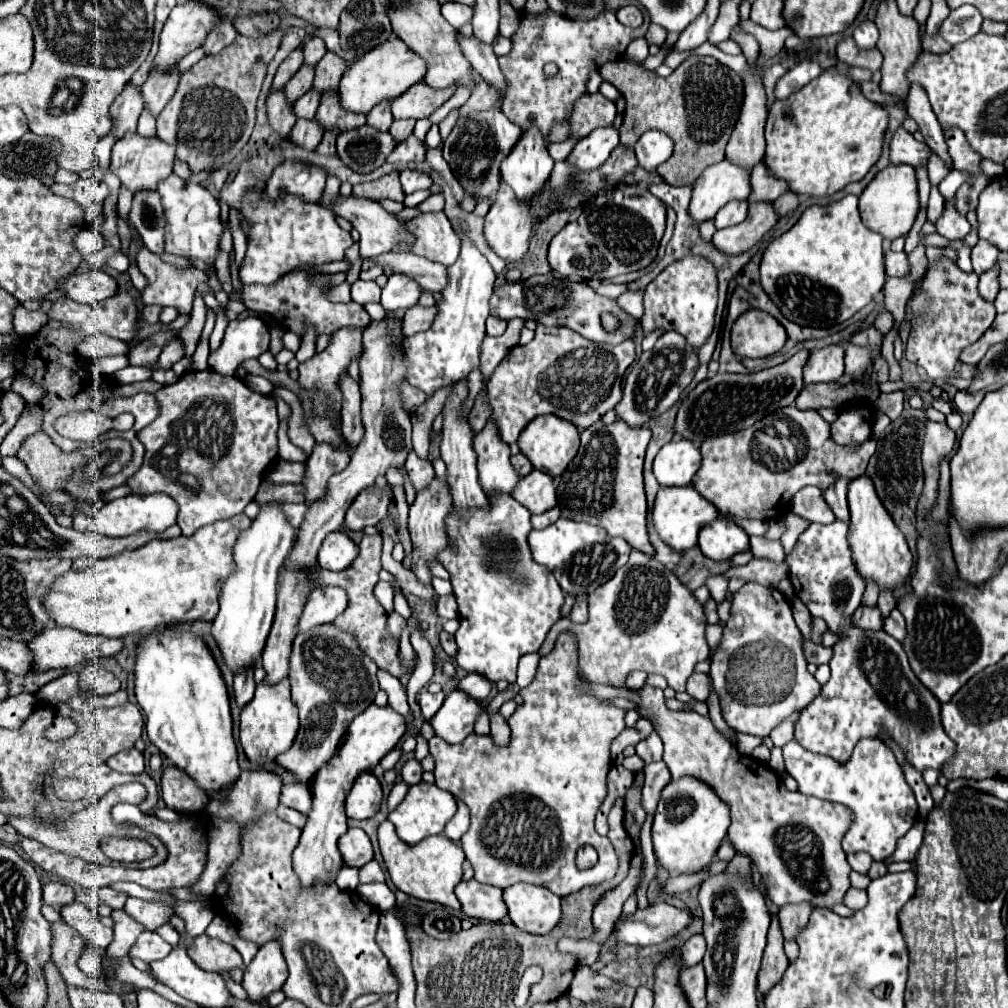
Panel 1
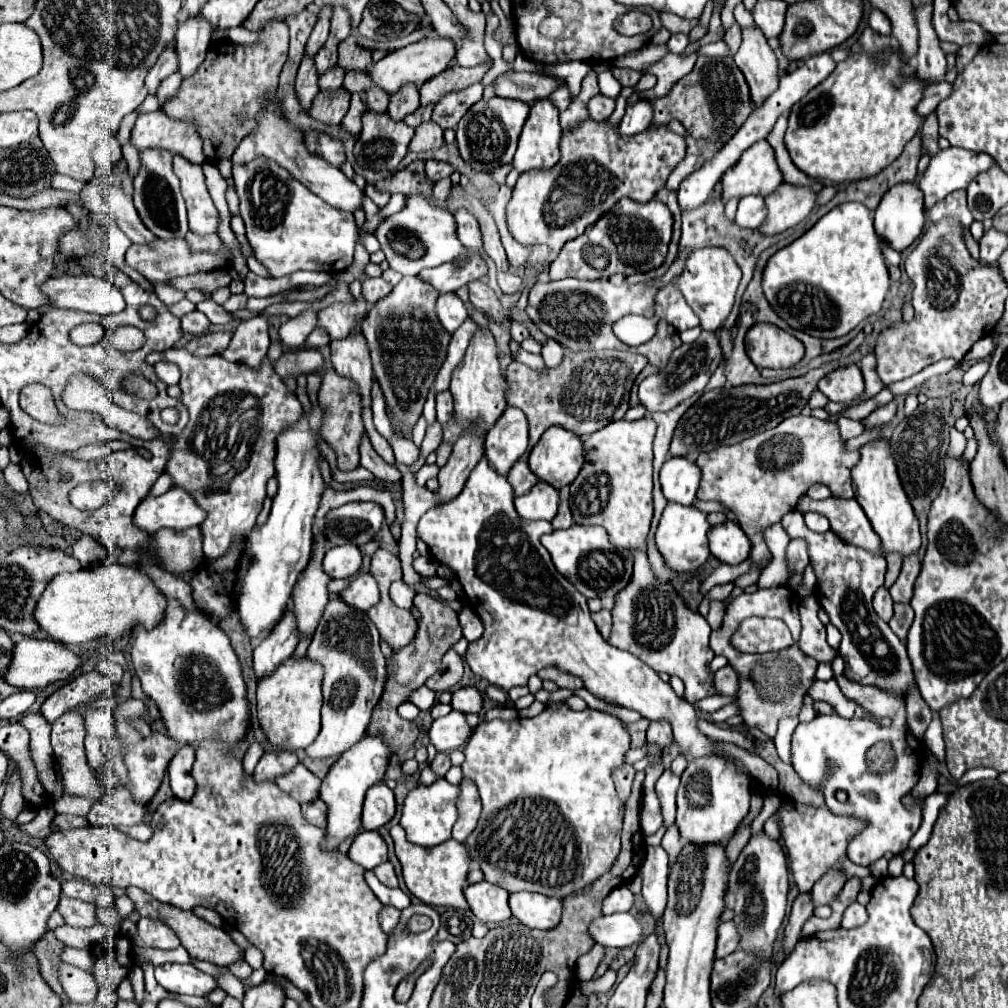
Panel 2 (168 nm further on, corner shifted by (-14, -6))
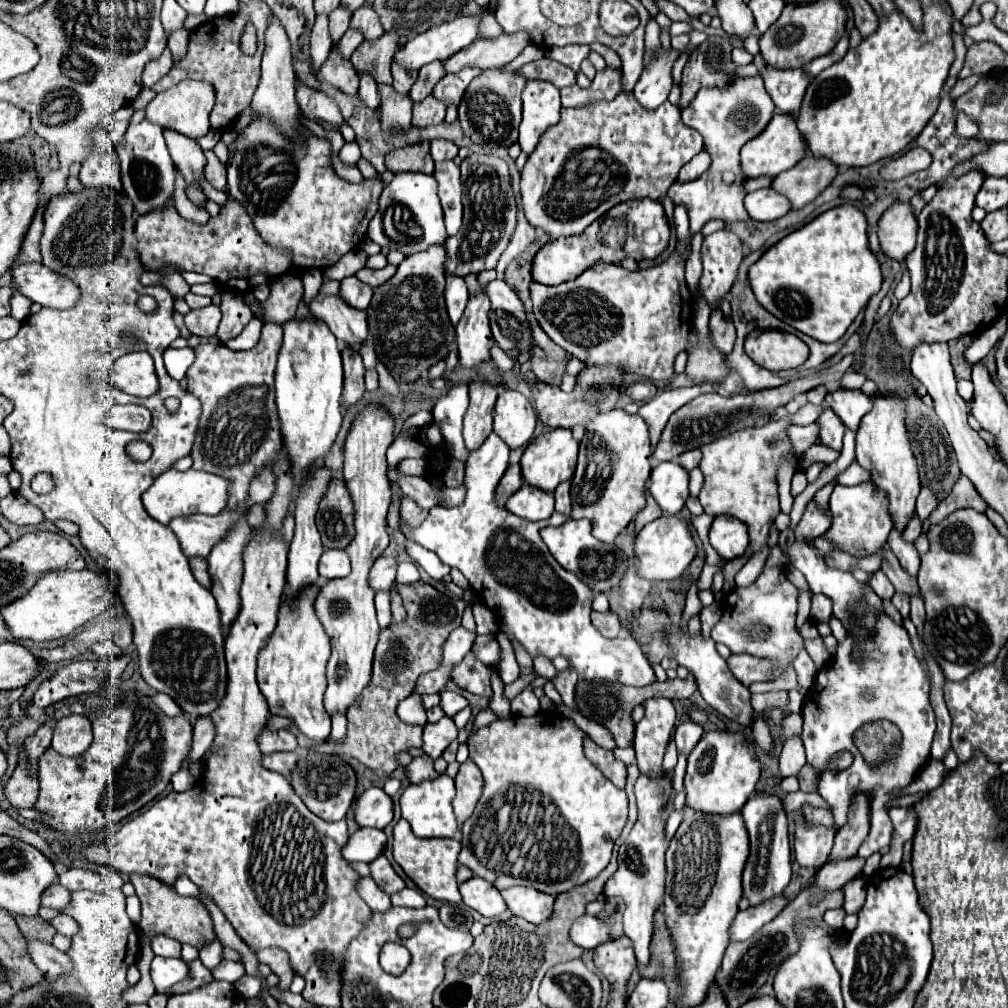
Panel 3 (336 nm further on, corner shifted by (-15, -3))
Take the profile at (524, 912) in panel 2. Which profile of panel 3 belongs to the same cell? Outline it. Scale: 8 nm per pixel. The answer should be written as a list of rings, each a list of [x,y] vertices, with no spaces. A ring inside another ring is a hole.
[[[513,886],[507,890],[501,890],[501,896],[505,898],[507,908],[519,916],[525,918],[531,924],[539,924],[547,920],[553,912],[553,902],[555,898],[535,890],[535,888],[525,888],[525,886]]]

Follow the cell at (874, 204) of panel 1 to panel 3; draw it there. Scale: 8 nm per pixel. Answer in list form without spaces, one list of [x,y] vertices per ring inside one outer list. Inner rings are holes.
[[[893,202],[879,220],[879,244],[887,258],[905,260],[915,248],[917,218],[909,202]]]

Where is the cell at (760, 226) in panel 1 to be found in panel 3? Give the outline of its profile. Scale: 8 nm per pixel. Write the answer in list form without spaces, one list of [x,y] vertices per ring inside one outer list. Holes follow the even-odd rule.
[[[807,154],[791,170],[775,176],[773,188],[787,196],[793,208],[803,208],[805,204],[813,202],[825,190],[825,186],[831,184],[835,174],[839,174],[839,166],[835,166],[831,160]]]

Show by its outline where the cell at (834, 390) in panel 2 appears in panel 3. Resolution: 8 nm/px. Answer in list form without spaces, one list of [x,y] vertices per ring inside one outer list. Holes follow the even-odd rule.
[[[837,390],[833,394],[827,394],[825,406],[829,406],[839,416],[845,428],[855,432],[861,418],[871,410],[873,402],[871,396],[863,394],[861,390]]]

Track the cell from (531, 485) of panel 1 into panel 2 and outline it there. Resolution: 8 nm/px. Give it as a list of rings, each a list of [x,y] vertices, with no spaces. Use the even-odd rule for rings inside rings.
[[[538,481],[528,493],[516,497],[514,501],[520,517],[546,519],[546,521],[552,521],[556,517],[558,503],[560,503],[558,489],[554,489],[544,481]]]

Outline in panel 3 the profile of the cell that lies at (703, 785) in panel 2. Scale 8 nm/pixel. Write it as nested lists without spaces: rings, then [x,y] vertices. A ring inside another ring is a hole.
[[[727,728],[709,730],[697,742],[689,754],[685,790],[687,804],[693,810],[703,810],[709,814],[733,814],[743,808],[743,804],[753,796],[759,782],[761,764],[755,754],[755,746],[741,732],[729,732]]]

